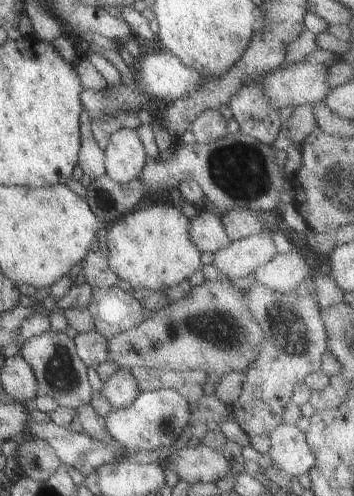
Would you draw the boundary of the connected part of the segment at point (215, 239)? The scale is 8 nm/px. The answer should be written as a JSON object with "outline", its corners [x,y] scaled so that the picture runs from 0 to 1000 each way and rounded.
{"outline":[[[571,423],[531,448],[531,480],[568,510],[605,510],[653,488],[613,431]]]}

